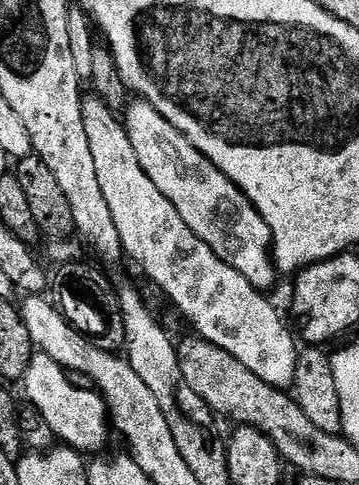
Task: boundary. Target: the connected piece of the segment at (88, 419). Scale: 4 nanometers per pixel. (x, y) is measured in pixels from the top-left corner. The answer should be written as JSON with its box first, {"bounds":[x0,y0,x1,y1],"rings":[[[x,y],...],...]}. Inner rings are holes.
{"bounds":[24,354,112,454],"rings":[[[41,354],[30,357],[30,363],[25,365],[24,372],[26,372],[26,396],[30,399],[27,400],[29,407],[44,414],[44,422],[52,426],[55,437],[63,445],[89,454],[100,451],[109,442],[112,424],[108,419],[106,402],[97,391],[79,388],[65,368],[52,362],[52,358]]]}

